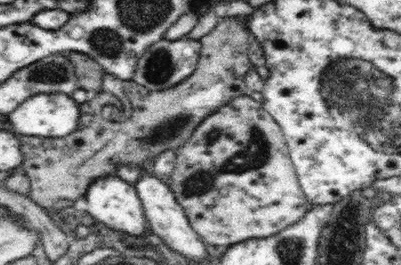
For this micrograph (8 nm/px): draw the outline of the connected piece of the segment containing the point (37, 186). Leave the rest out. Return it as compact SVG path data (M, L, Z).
M246 16L223 18L215 29L203 36L196 72L176 84L175 88L151 92L133 80L123 81L125 95L133 105L133 114L129 119L108 121L102 118L97 130L95 116L91 118L91 114L80 114L77 130L67 136L43 138L18 135L24 156L23 174L30 181L26 196L45 210L69 213L73 202L85 196L89 184L115 176L120 165L150 167L157 154L176 150L185 144L206 116L214 114L233 98L250 94L244 77L255 67L248 58L253 37L245 19Z

